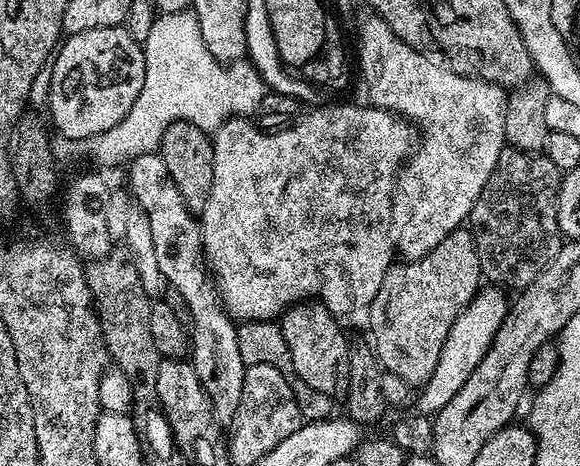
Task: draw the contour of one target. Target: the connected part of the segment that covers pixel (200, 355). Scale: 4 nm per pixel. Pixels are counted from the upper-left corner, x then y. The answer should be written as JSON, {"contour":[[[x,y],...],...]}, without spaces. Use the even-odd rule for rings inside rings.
{"contour":[[[160,152],[144,153],[132,158],[128,162],[128,169],[129,185],[127,184],[127,189],[136,208],[142,209],[147,215],[148,222],[151,223],[151,239],[155,246],[155,260],[159,263],[159,271],[165,276],[166,285],[175,287],[175,291],[179,291],[179,295],[183,295],[183,299],[187,299],[187,303],[191,307],[191,319],[193,320],[191,360],[195,367],[195,375],[199,375],[199,383],[203,383],[203,391],[207,391],[218,421],[232,422],[233,417],[237,414],[239,399],[243,397],[243,375],[246,365],[239,355],[237,325],[221,306],[221,299],[217,296],[217,286],[209,276],[205,263],[205,252],[201,249],[201,227],[198,218],[183,203],[183,195],[179,195],[179,187],[175,187],[175,183],[167,175],[167,167],[163,163]]]}

